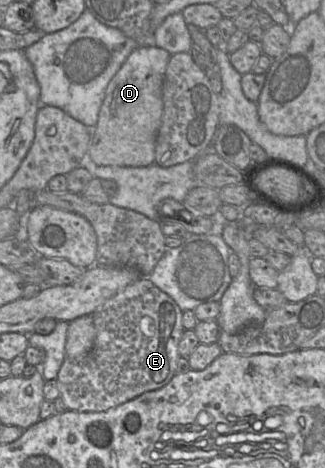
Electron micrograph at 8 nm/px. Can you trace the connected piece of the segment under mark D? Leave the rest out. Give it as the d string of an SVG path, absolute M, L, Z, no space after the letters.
M140 45L137 46L127 57L125 62L122 64L119 71L115 74L115 76L110 81L106 93L105 98L102 103L98 123L95 128L89 128L93 131L93 136L91 139L91 143L89 146L88 154L91 160L97 166L119 166L119 167L147 167L153 165L155 163L155 146L156 146L156 139L159 128L162 123L163 117L163 99L162 99L162 87L163 87L163 80L165 71L169 62L171 55L168 51L163 48L157 47L155 45Z

